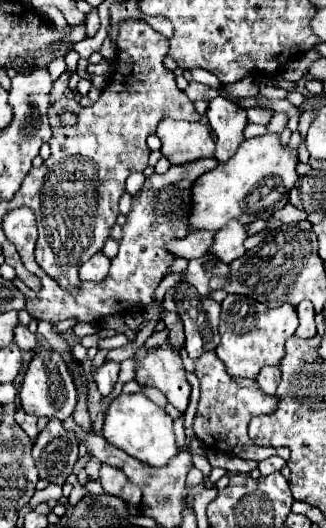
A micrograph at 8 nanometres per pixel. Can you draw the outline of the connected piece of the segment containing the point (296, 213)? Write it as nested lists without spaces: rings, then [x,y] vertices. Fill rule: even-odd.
[[[284,205],[280,211],[276,211],[274,215],[272,215],[272,219],[270,219],[270,223],[268,223],[268,229],[276,229],[276,227],[280,227],[280,225],[284,225],[284,223],[296,223],[296,221],[304,221],[308,215],[306,215],[306,211],[300,211],[300,209],[296,209],[294,205]]]

